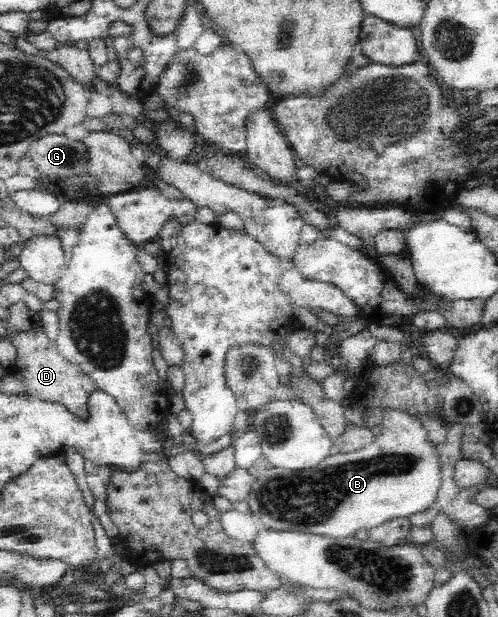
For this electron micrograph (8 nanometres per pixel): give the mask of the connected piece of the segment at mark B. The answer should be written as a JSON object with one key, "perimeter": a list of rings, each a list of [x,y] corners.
{"perimeter":[[[386,407],[381,422],[381,434],[372,444],[354,452],[331,454],[316,468],[293,471],[272,467],[263,470],[254,479],[246,498],[252,514],[266,529],[307,532],[342,539],[354,536],[358,530],[369,531],[394,518],[406,518],[435,506],[435,498],[442,484],[439,458],[421,421],[410,413]]]}

